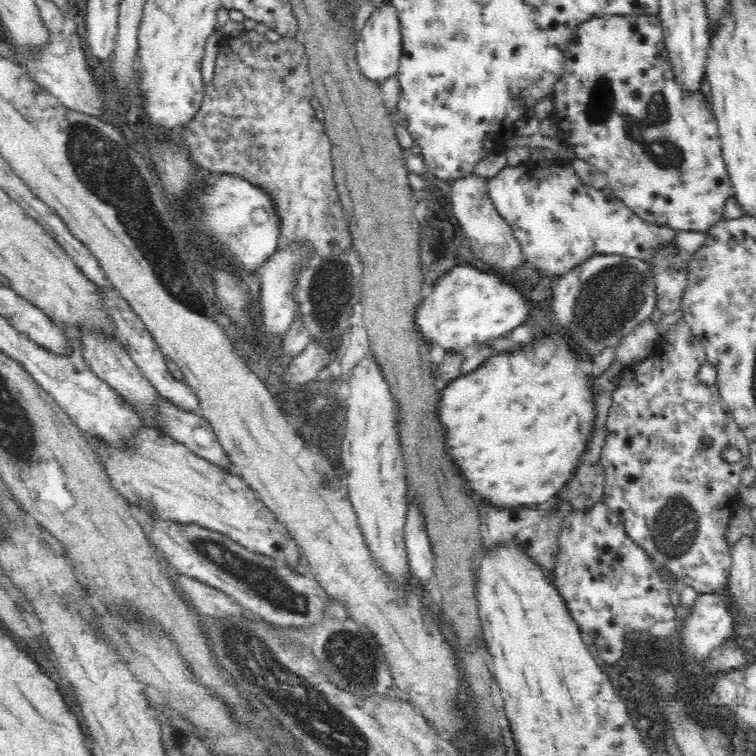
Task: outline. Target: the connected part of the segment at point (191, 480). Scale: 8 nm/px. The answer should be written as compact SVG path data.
M144 426L144 432L137 439L137 450L131 454L123 454L114 448L105 450L103 444L97 444L97 437L93 435L89 436L89 440L100 451L100 458L108 469L114 487L128 497L130 504L136 499L152 499L156 513L164 517L183 523L196 523L219 532L250 552L271 558L292 571L300 566L302 554L295 538L282 528L281 522L246 482L229 470L200 458L172 435Z

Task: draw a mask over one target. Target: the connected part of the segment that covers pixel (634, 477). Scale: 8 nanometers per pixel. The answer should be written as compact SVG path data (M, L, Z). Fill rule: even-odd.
M684 316L676 319L672 326L668 326L660 334L655 351L652 357L644 358L644 360L634 363L631 367L625 368L622 380L620 380L620 384L616 388L613 404L605 422L606 432L602 450L602 463L604 463L605 468L606 488L604 490L603 502L613 513L617 514L624 525L627 535L648 552L656 565L666 567L676 576L677 580L686 582L688 586L692 586L700 594L719 592L727 589L728 581L726 578L728 578L732 568L731 547L728 544L728 526L730 526L730 518L735 513L735 509L742 504L741 477L751 467L750 443L748 437L746 437L744 431L738 425L734 413L730 411L728 404L721 399L721 389L717 383L715 382L709 386L700 378L702 366L709 364L708 354L702 340L697 338L694 330L690 327L690 323L686 321ZM728 448L740 450L743 454L742 459L736 463L728 463L722 458L722 450L728 450Z

